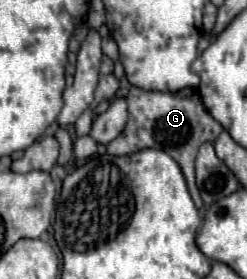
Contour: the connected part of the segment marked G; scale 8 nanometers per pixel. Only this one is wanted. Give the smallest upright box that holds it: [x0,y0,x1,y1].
[108,87,222,207]

